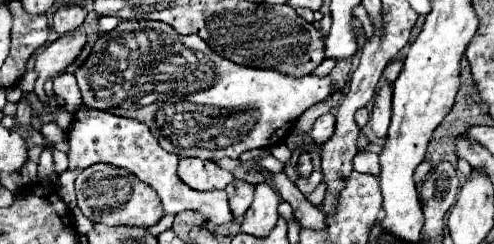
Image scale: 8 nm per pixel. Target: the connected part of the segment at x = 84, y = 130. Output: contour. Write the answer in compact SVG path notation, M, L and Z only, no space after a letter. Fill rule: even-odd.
M80 108L74 114L74 124L68 132L68 142L70 142L70 170L84 170L96 162L106 162L112 166L126 168L130 172L136 172L136 176L150 184L158 196L162 198L164 212L168 214L178 214L184 210L196 210L204 214L212 224L228 224L234 220L232 210L228 206L228 196L224 190L212 190L212 192L196 192L188 188L176 174L178 168L178 156L164 152L160 148L158 140L152 136L150 128L138 120L132 118L122 118L112 112L96 112L90 108Z

